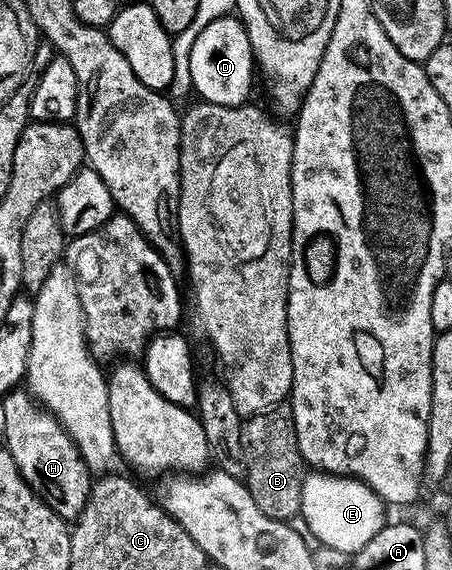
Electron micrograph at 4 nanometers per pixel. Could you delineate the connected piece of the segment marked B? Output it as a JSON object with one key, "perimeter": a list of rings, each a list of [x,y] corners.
{"perimeter":[[[281,405],[276,409],[262,411],[260,415],[248,416],[244,424],[244,442],[247,444],[248,454],[253,454],[247,484],[259,509],[267,517],[286,521],[300,515],[307,464],[299,453],[293,415],[288,406]]]}

